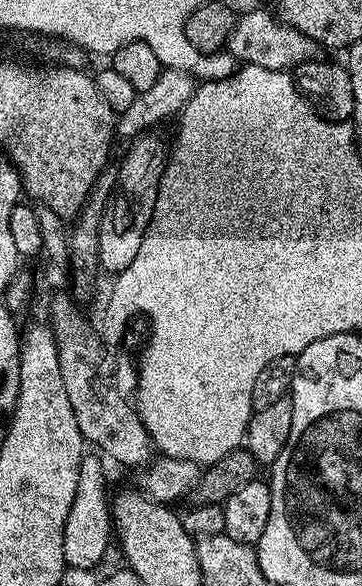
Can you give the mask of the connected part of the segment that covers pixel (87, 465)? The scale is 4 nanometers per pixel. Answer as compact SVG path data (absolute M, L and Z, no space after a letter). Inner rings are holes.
M95 452L84 453L78 470L77 490L74 491L73 504L65 520L62 532L62 554L64 563L71 569L87 570L95 567L103 558L109 538L113 534L113 521L110 517L109 492L105 480L104 459Z

